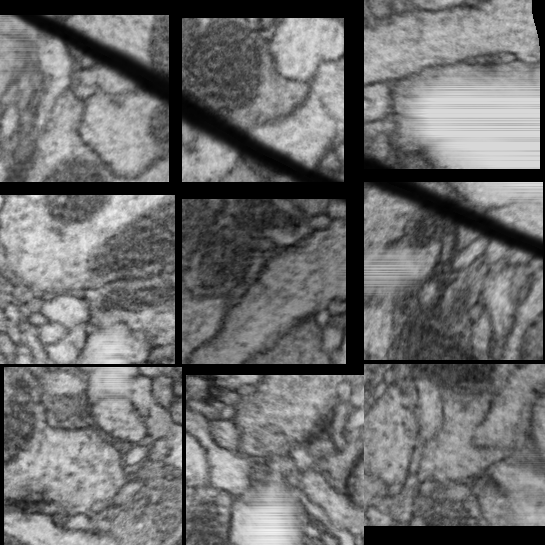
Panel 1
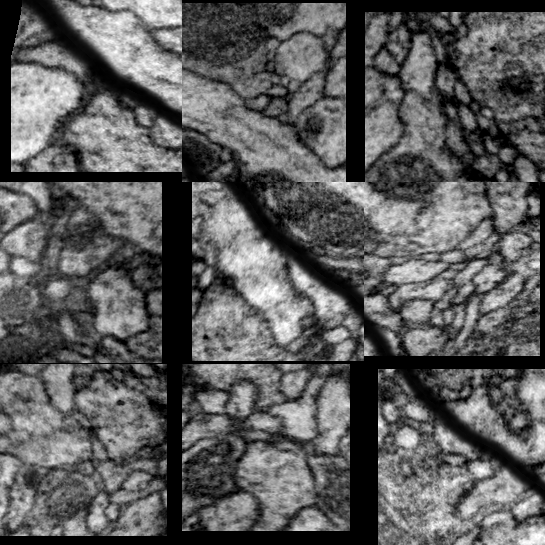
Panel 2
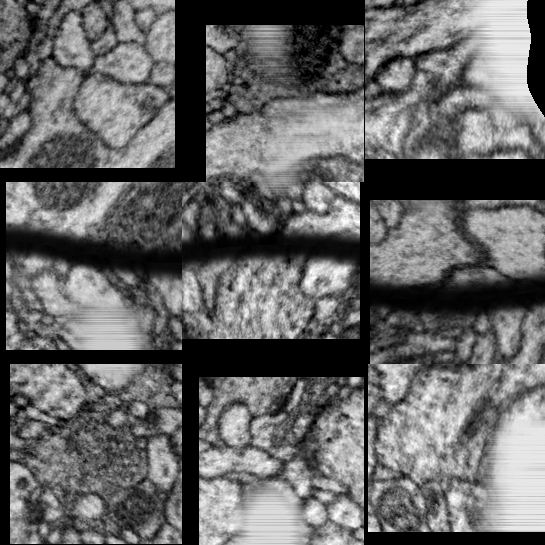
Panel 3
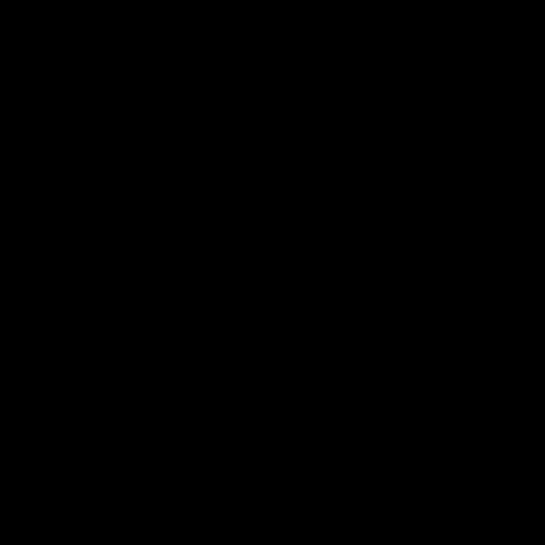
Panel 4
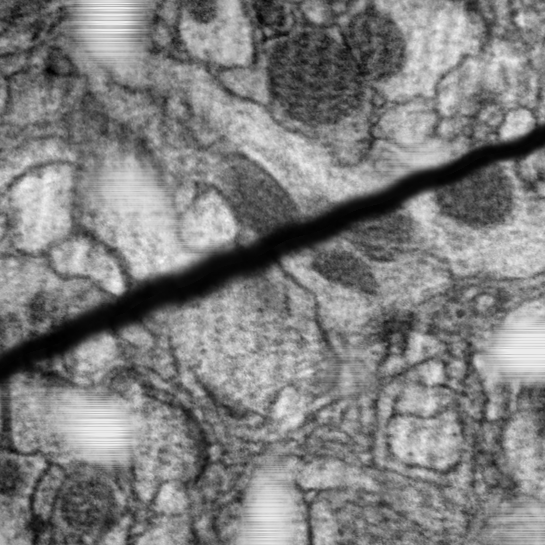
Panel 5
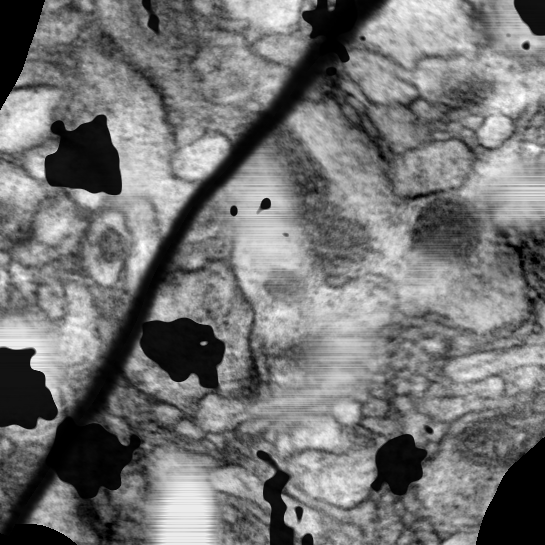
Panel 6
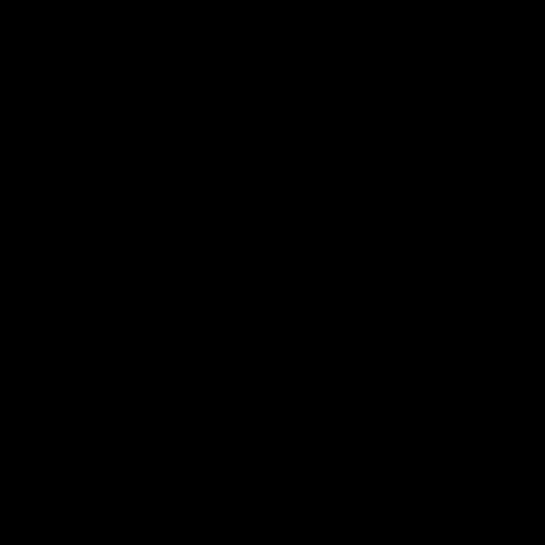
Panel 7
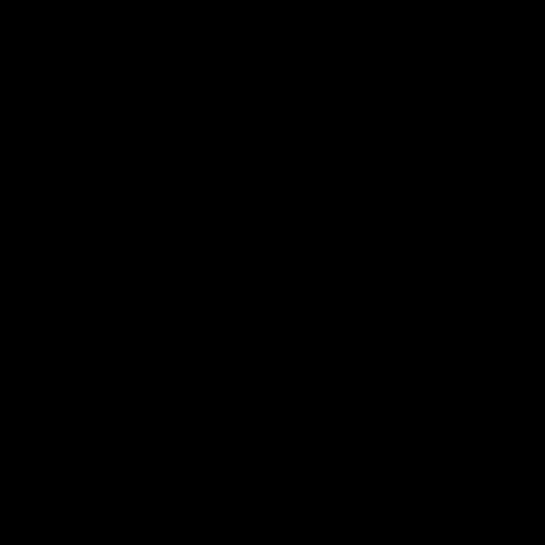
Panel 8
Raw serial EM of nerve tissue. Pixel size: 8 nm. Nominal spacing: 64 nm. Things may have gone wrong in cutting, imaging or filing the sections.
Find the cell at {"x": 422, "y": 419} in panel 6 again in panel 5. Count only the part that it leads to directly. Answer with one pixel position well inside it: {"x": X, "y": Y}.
{"x": 489, "y": 372}

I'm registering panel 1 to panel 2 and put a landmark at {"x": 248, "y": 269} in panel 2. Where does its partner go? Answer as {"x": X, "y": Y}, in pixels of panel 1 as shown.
{"x": 277, "y": 313}

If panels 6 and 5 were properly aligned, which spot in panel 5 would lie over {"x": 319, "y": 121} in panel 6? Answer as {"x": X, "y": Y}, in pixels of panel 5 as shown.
{"x": 355, "y": 181}

